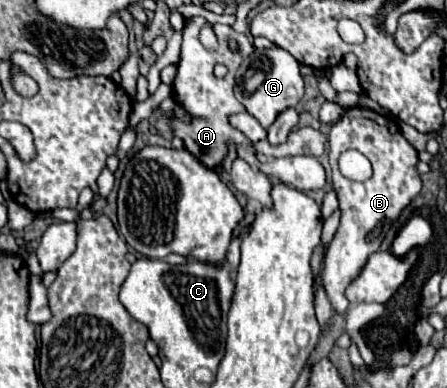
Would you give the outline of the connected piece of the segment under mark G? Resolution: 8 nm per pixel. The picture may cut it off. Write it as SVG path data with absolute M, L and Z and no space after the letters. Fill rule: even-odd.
M272 46L254 50L238 70L238 84L234 88L236 98L244 104L244 108L264 126L268 128L276 116L288 106L296 106L304 96L304 80L300 74L300 62L286 50Z

